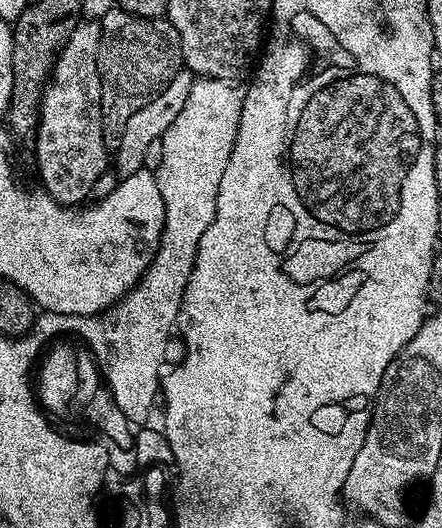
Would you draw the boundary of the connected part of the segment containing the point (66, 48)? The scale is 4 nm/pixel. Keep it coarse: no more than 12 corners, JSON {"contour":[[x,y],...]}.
{"contour":[[100,23],[60,50],[36,126],[39,185],[79,207],[109,169]]}

